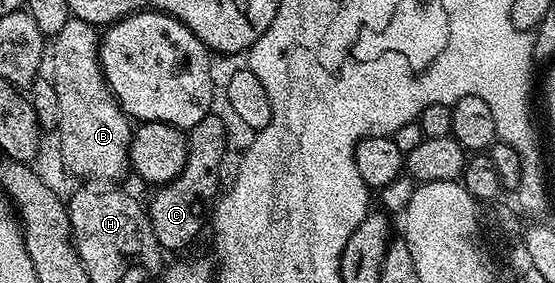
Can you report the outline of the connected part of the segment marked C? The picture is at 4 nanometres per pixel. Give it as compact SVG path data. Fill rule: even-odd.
M209 113L198 121L198 125L187 128L188 152L186 153L186 165L178 177L174 177L170 182L157 186L155 188L156 196L153 197L152 203L147 204L148 216L154 229L154 237L158 237L161 248L165 252L180 251L183 247L188 247L200 235L200 230L205 230L209 222L213 204L221 194L220 187L220 170L224 167L224 154L228 151L228 127L222 120L216 116L216 113Z

